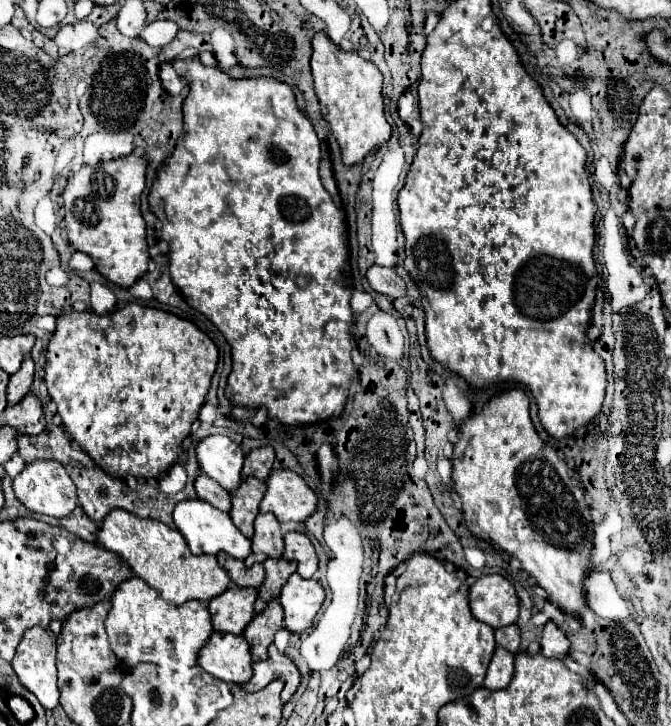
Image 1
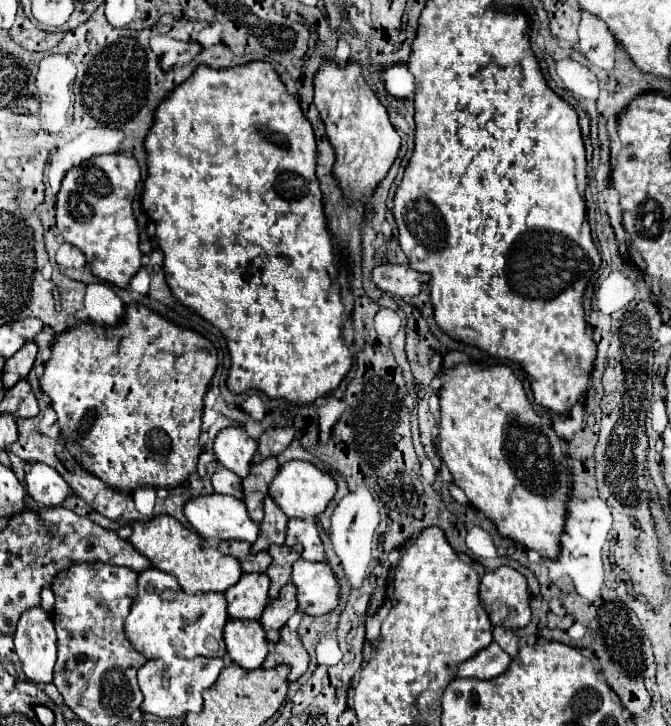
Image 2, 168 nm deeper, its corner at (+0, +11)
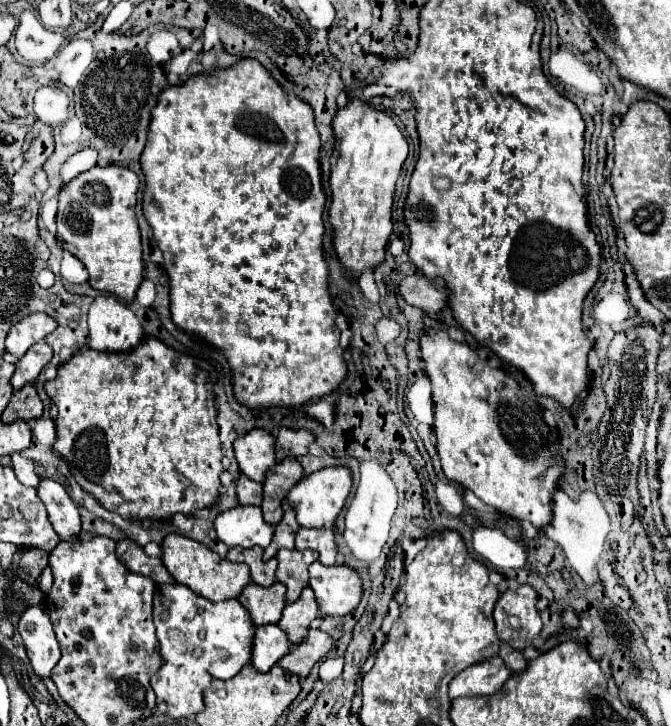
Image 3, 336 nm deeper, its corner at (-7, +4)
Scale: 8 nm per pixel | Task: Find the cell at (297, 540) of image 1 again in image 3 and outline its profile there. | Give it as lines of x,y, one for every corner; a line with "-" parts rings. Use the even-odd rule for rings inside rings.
298,529
296,535
296,549
314,549
320,553
318,561
324,565
336,563
336,543
334,543
334,531
332,529

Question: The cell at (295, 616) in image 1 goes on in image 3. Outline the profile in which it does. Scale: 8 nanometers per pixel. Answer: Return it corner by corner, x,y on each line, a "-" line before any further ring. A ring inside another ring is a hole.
320,561
310,565
308,587
316,593
318,609
326,617
340,617
354,611
362,597
358,573
346,565
326,567

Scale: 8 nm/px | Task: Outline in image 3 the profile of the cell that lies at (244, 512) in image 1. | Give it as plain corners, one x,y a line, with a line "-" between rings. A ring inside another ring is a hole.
286,457
282,463
274,465
266,473
264,501
262,501
262,513
264,513
266,523
276,525
282,519
280,503
286,497
286,493
300,481
302,475
304,475
302,465
292,457

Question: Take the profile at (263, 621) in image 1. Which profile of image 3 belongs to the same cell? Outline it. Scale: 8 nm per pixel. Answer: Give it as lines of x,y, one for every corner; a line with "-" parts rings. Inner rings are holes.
304,587
302,595
298,597
298,601
288,603
282,611
280,621
276,623
286,637
290,639
290,643
300,643
306,637
306,629
310,627
310,623
318,617
318,607
316,607
316,599
312,595
310,587

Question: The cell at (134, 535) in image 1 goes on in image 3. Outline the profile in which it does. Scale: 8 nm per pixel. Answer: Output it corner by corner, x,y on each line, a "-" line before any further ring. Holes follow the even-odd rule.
168,533
160,547
162,547
162,563
166,565
170,575
176,579
176,583
190,587
194,593
202,595
204,599
208,599
212,603
236,599
242,593
242,589
250,583
248,565
222,559
218,553
214,553
212,549
208,549
206,545
202,545
194,539
188,539
188,537
176,535
176,533

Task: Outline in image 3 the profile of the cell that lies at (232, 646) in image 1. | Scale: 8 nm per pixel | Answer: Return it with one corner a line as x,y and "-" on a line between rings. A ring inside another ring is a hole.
260,625
254,629
250,663
260,673
266,673
272,669
272,665
278,663
280,657
288,653
288,649
290,649
288,637
284,635
284,631
278,629
278,625

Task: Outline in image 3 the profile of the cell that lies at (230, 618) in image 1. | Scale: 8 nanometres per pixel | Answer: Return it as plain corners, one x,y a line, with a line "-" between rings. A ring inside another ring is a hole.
278,581
270,587
258,587
256,583
248,583
240,593
238,601
250,613
252,625
278,623
282,609
286,605
284,593
286,593
286,587

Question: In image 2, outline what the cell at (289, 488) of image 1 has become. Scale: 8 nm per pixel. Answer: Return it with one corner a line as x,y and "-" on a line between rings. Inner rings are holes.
291,460
287,464
281,466
279,474
275,476
275,480
269,486
269,494
273,496
273,500
281,506
281,510
289,516
289,518
315,518
319,516
329,500
335,496
337,492
337,482
331,474
319,470
317,466
303,462
303,460

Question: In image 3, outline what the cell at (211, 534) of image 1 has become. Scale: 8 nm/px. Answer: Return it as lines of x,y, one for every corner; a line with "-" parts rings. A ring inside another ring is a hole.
236,505
222,511
214,519
214,531
228,547
260,545
266,549
274,535
274,527
264,521
260,507
254,505

